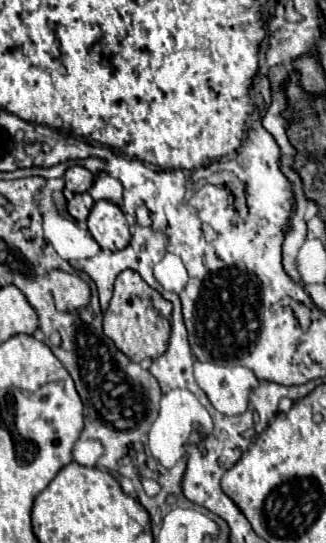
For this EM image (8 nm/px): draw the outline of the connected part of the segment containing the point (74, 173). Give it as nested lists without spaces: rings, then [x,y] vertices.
[[[73,164],[73,166],[67,168],[63,180],[65,180],[67,190],[71,190],[71,192],[87,192],[91,188],[91,184],[93,184],[93,174],[87,168],[83,168],[81,164]]]

